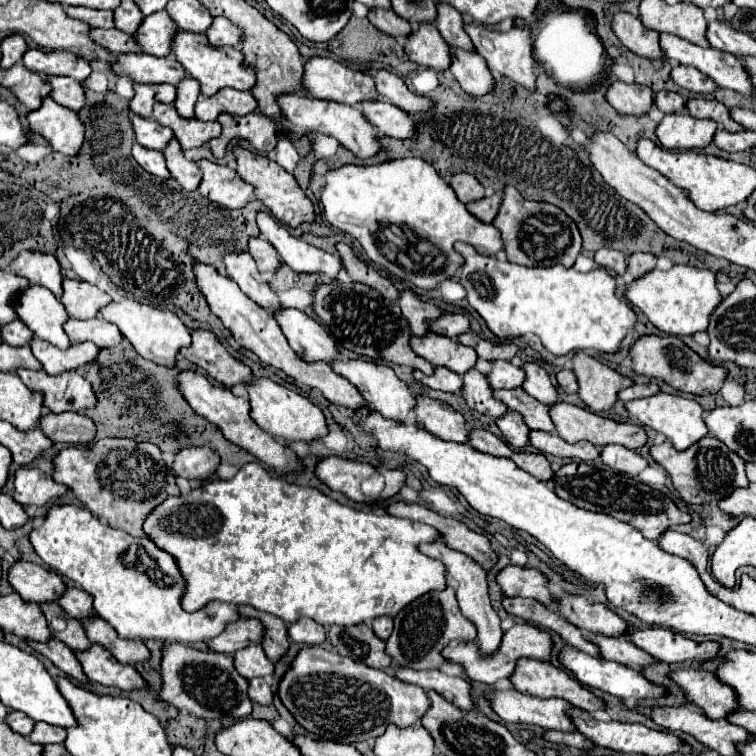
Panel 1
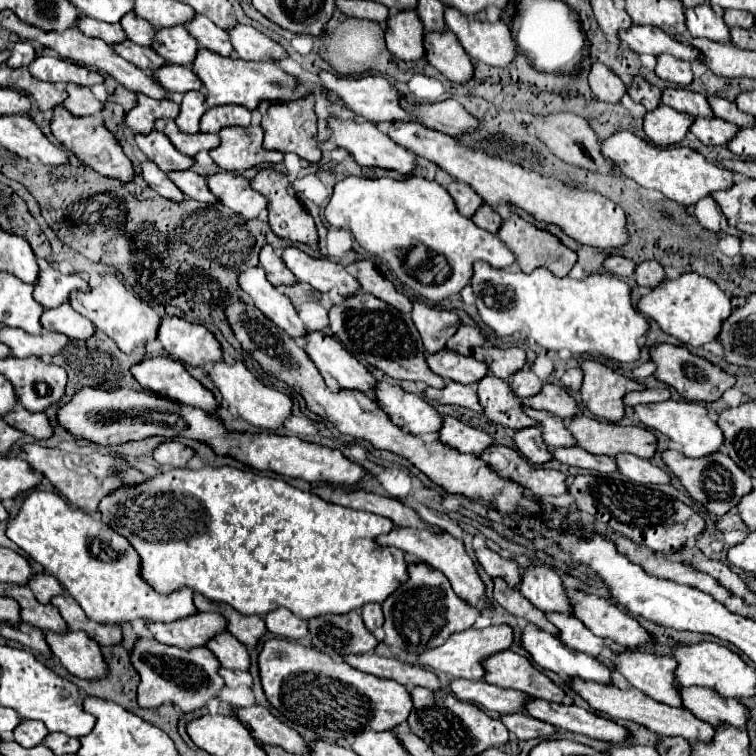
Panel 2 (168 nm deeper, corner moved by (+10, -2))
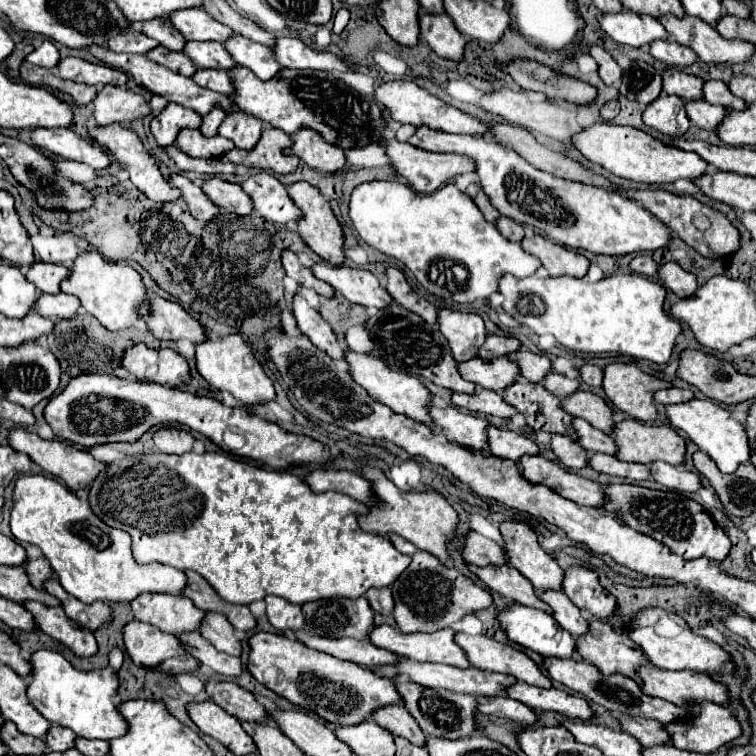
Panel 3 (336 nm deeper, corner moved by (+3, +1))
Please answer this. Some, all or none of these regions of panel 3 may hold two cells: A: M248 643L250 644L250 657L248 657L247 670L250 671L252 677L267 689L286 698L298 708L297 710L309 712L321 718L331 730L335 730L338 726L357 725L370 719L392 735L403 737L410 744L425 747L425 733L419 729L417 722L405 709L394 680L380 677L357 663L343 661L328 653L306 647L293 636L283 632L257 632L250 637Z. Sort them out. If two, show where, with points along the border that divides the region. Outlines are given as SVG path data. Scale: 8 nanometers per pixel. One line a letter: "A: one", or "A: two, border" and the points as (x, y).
A: two, border (402, 704), (395, 703), (379, 707), (370, 715), (370, 718)

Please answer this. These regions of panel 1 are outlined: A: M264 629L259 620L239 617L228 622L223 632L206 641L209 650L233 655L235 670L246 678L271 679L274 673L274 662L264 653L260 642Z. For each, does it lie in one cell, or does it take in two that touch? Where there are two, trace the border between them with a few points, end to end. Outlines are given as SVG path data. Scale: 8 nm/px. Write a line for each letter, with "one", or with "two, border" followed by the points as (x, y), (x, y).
A: two, border (259, 644), (249, 643), (242, 646), (233, 655)

